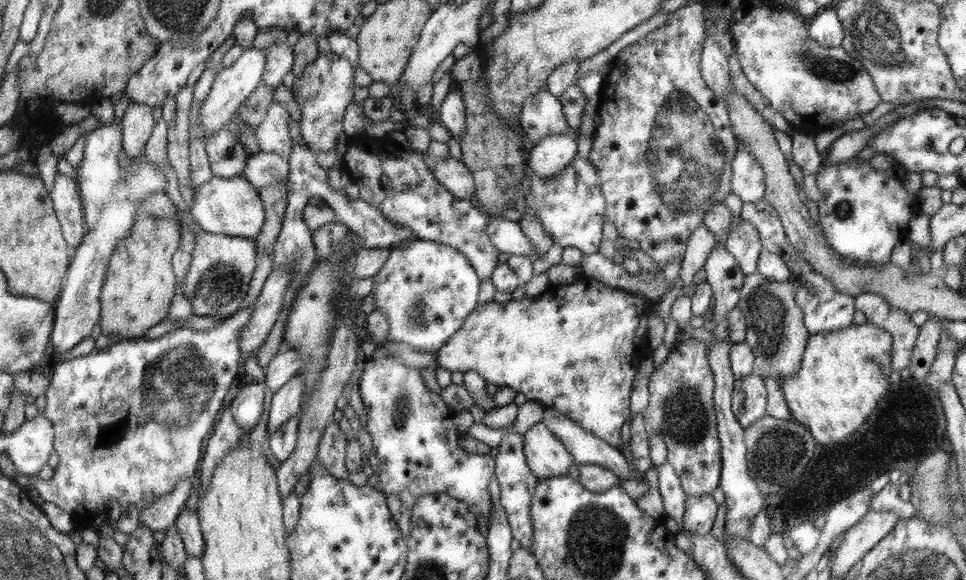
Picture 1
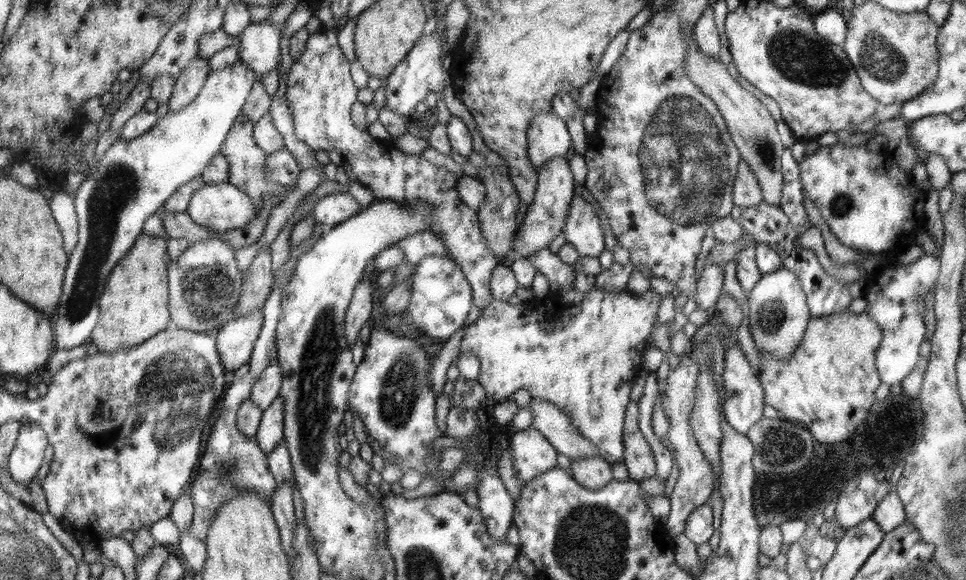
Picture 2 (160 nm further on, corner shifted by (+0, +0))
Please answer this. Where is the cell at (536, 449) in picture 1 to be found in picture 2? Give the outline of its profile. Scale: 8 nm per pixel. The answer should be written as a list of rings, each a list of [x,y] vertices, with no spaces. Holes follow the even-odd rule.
[[[534,427],[515,432],[508,449],[512,455],[512,465],[516,468],[516,477],[524,485],[558,466],[559,452]]]

